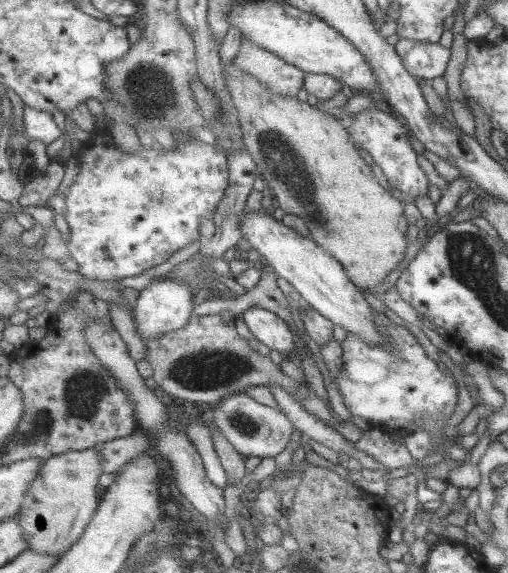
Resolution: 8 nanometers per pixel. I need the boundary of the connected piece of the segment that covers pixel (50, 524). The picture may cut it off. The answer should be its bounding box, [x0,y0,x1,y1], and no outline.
[20,445,104,557]

